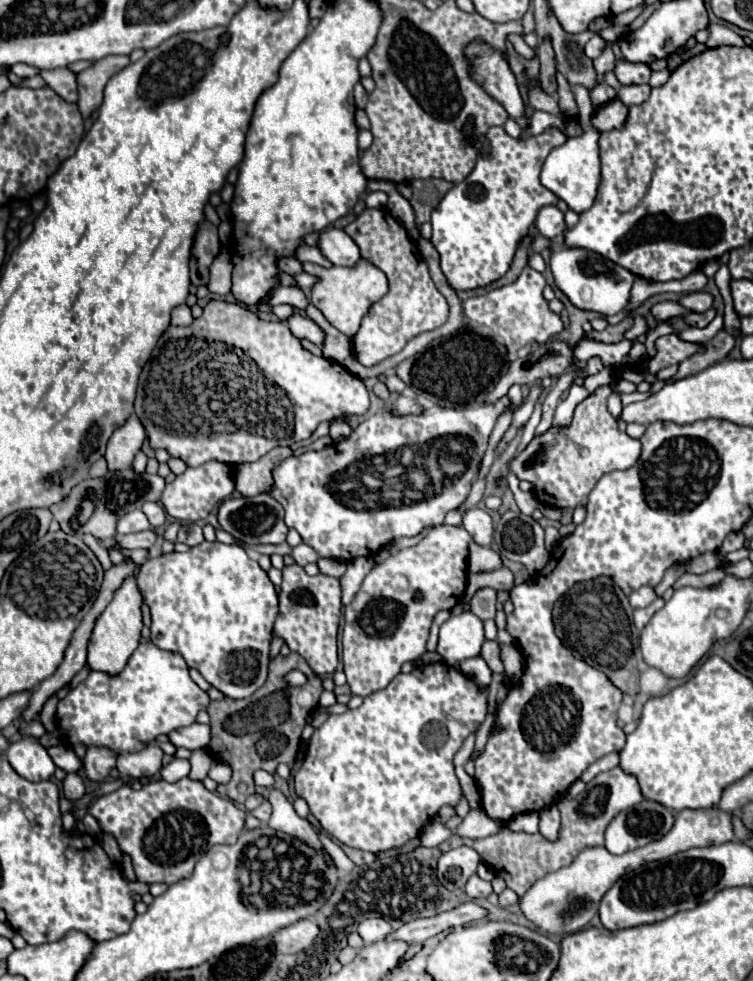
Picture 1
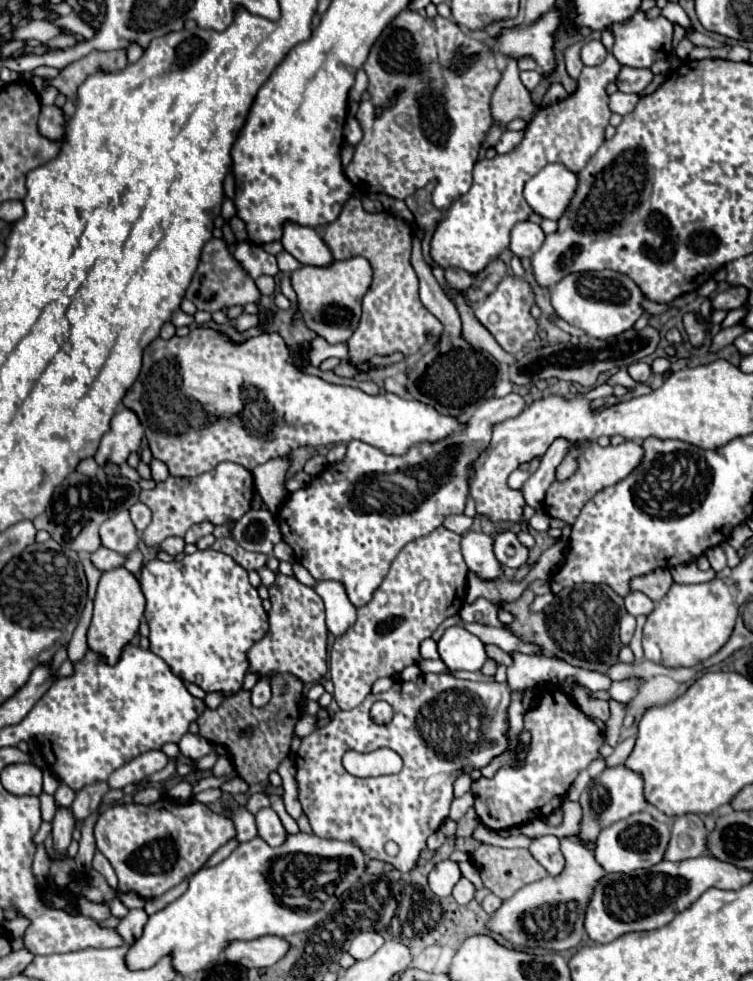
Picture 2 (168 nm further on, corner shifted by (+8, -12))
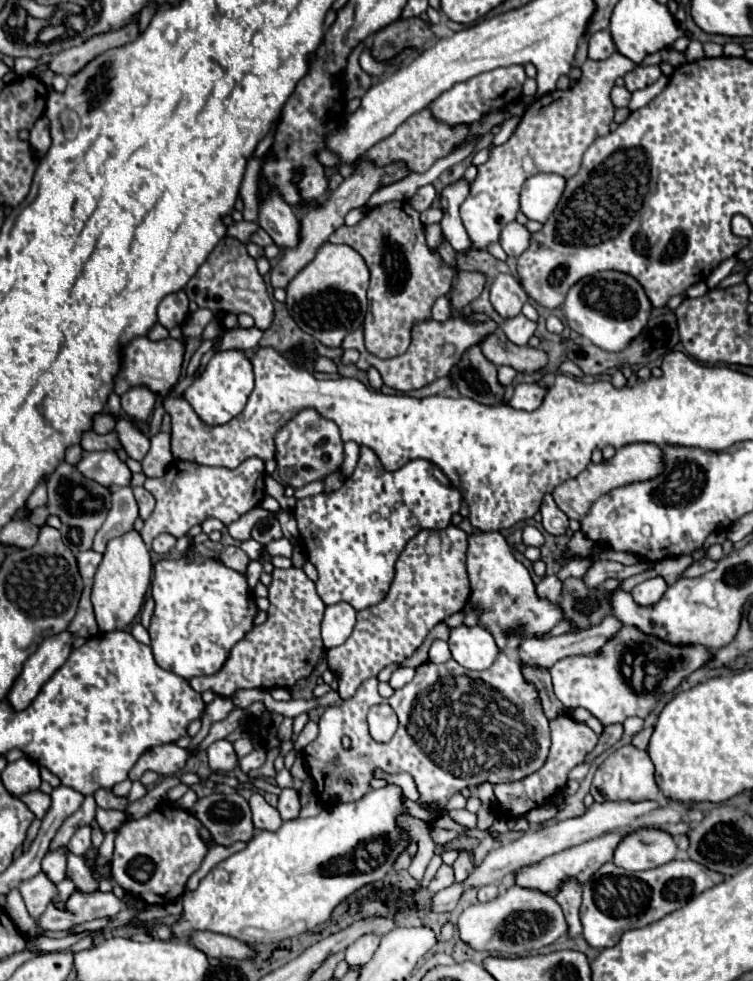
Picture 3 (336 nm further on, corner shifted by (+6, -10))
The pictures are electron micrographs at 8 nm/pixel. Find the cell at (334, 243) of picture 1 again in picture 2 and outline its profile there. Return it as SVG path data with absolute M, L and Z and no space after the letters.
M286 221L282 227L282 247L296 257L302 265L328 265L332 255L324 245L322 237L312 227L304 227L292 221Z

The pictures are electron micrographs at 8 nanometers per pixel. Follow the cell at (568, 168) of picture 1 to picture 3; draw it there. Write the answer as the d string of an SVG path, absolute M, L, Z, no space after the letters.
M554 173L532 175L530 179L526 179L520 193L522 213L528 219L546 223L546 219L552 215L554 207L558 205L564 187L566 187L566 179L562 175L554 175Z

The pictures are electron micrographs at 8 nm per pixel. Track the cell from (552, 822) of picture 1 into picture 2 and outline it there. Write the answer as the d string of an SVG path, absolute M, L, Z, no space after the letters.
M546 835L546 837L538 837L530 843L528 851L532 853L532 857L548 871L548 875L556 877L562 873L566 861L564 861L564 855L560 851L560 843L556 837L552 835Z

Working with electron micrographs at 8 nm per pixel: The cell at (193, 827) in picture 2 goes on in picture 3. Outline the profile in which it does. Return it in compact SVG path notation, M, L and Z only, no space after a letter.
M162 803L156 811L142 819L126 819L116 829L112 875L116 883L130 895L146 901L148 905L166 905L182 895L188 877L200 869L200 863L214 841L200 837L202 821L178 809L174 803Z

